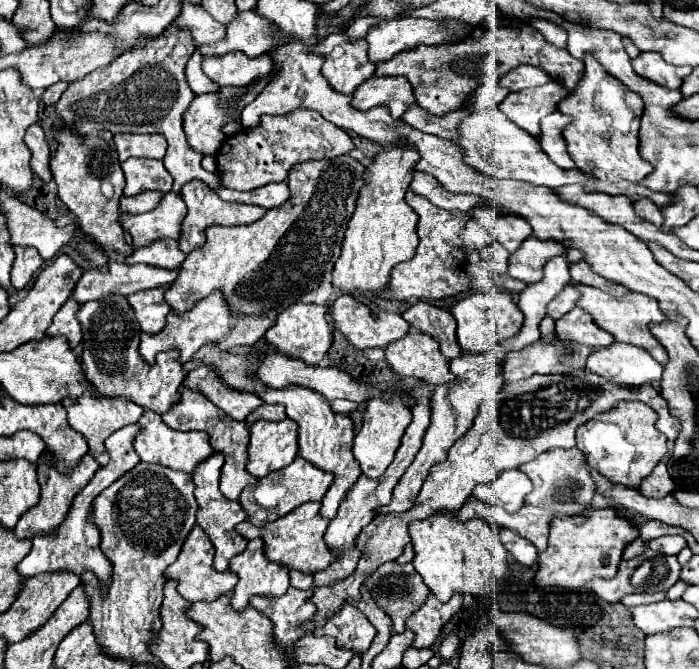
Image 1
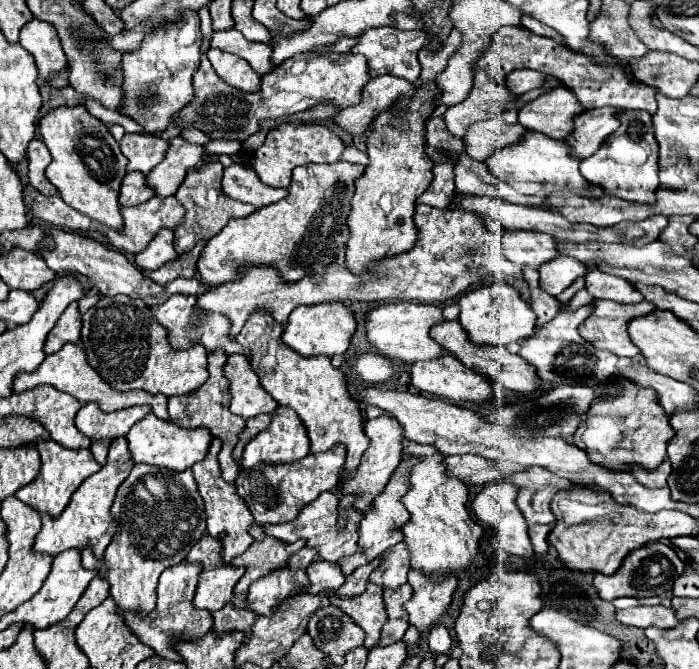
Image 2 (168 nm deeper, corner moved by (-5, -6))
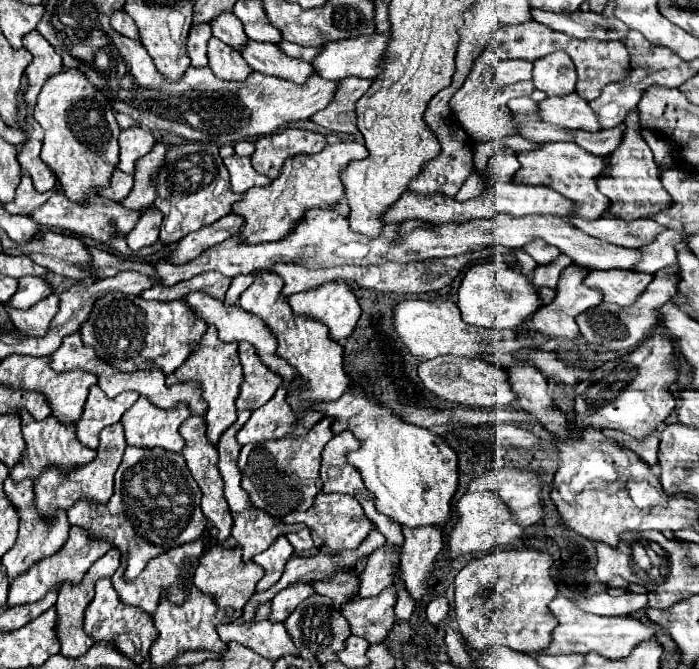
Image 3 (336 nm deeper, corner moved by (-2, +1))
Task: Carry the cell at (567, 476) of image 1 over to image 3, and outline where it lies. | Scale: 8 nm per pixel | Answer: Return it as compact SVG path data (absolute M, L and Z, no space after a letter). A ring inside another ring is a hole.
M499 468L475 478L467 492L493 492L503 498L503 504L511 510L511 518L521 528L527 528L541 520L543 506L539 500L541 478L535 472Z

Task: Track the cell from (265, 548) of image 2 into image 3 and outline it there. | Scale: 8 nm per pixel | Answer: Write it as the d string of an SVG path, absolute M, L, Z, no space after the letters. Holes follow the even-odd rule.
M243 410L239 412L237 420L223 432L221 436L221 442L217 442L217 452L219 452L219 460L217 460L217 468L221 472L221 478L223 478L223 484L225 484L225 498L229 502L229 508L231 508L231 516L233 516L233 528L231 528L231 536L223 542L225 548L235 548L235 546L241 546L243 548L243 560L251 560L255 554L263 552L269 548L269 544L277 538L277 536L283 536L283 534L289 534L289 532L299 532L301 528L305 528L305 524L281 524L279 518L273 518L257 508L253 508L253 504L249 504L249 494L241 488L241 472L237 468L237 458L239 458L239 442L237 442L237 432L241 430L241 426L249 420L251 412L249 410Z

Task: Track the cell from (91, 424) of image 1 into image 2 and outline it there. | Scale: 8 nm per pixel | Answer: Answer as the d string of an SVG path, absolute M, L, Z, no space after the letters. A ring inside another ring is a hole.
M96 403L84 405L76 415L76 427L92 439L92 455L94 459L104 465L108 459L108 447L114 437L126 435L134 423L144 419L150 413L148 405L120 409L116 413L102 413Z

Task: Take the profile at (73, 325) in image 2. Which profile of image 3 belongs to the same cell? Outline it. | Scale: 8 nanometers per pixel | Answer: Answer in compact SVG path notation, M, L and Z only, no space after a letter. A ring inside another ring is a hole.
M55 294L47 296L45 300L37 302L27 310L17 310L5 304L5 310L9 312L9 318L13 320L15 328L27 336L45 336L53 316L57 314L57 308L59 308L59 298Z

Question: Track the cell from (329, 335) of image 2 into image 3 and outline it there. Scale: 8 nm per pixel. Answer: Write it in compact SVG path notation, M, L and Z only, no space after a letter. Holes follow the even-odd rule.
M329 282L317 290L293 294L289 296L289 304L295 314L321 320L329 328L333 340L347 338L361 316L355 294L347 284L339 282Z

